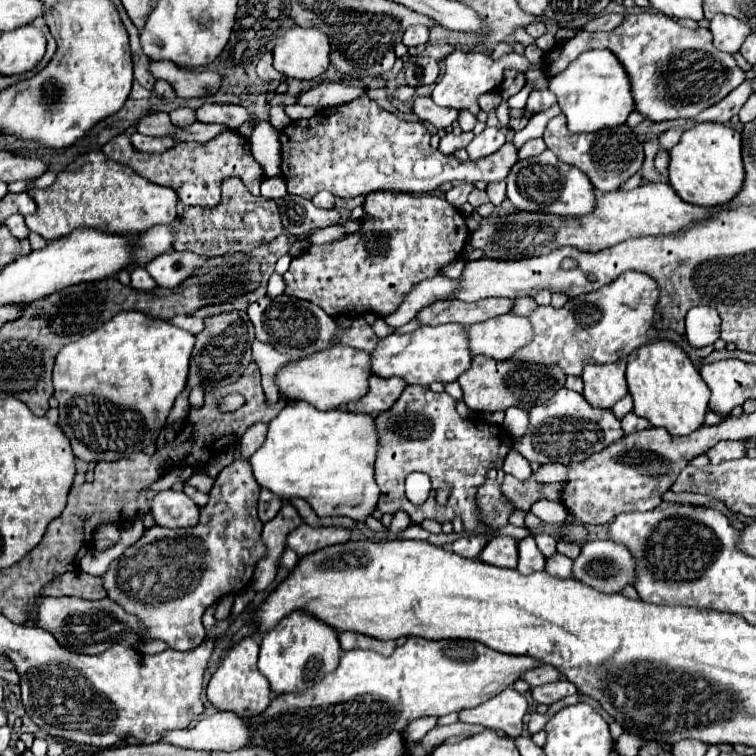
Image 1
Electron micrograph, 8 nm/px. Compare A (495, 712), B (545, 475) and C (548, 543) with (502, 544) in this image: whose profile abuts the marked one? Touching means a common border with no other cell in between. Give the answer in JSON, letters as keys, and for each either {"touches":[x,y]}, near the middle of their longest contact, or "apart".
{"A":"apart","B":"apart","C":"apart"}

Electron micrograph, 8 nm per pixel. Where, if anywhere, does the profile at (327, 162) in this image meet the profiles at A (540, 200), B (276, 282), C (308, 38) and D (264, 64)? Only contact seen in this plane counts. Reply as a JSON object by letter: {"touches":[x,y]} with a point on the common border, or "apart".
{"A":{"touches":[509,170]},"B":"apart","C":"apart","D":"apart"}

